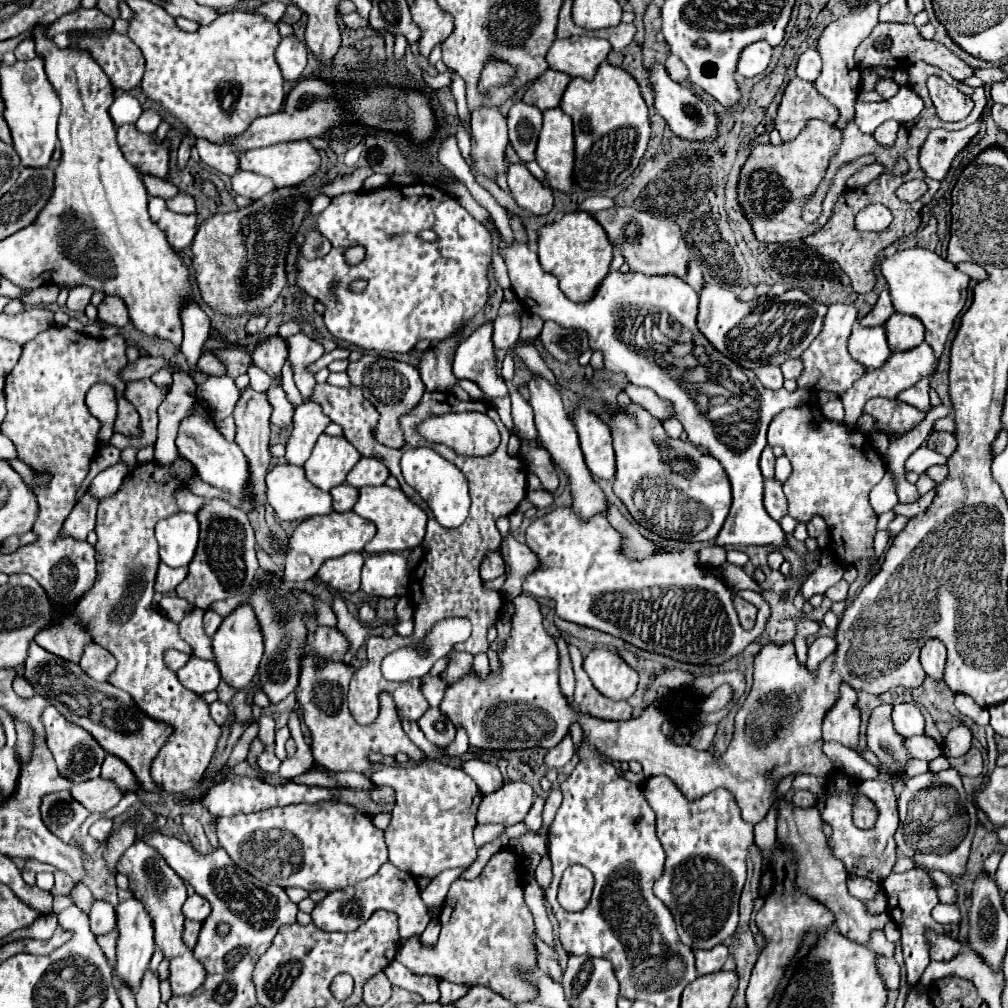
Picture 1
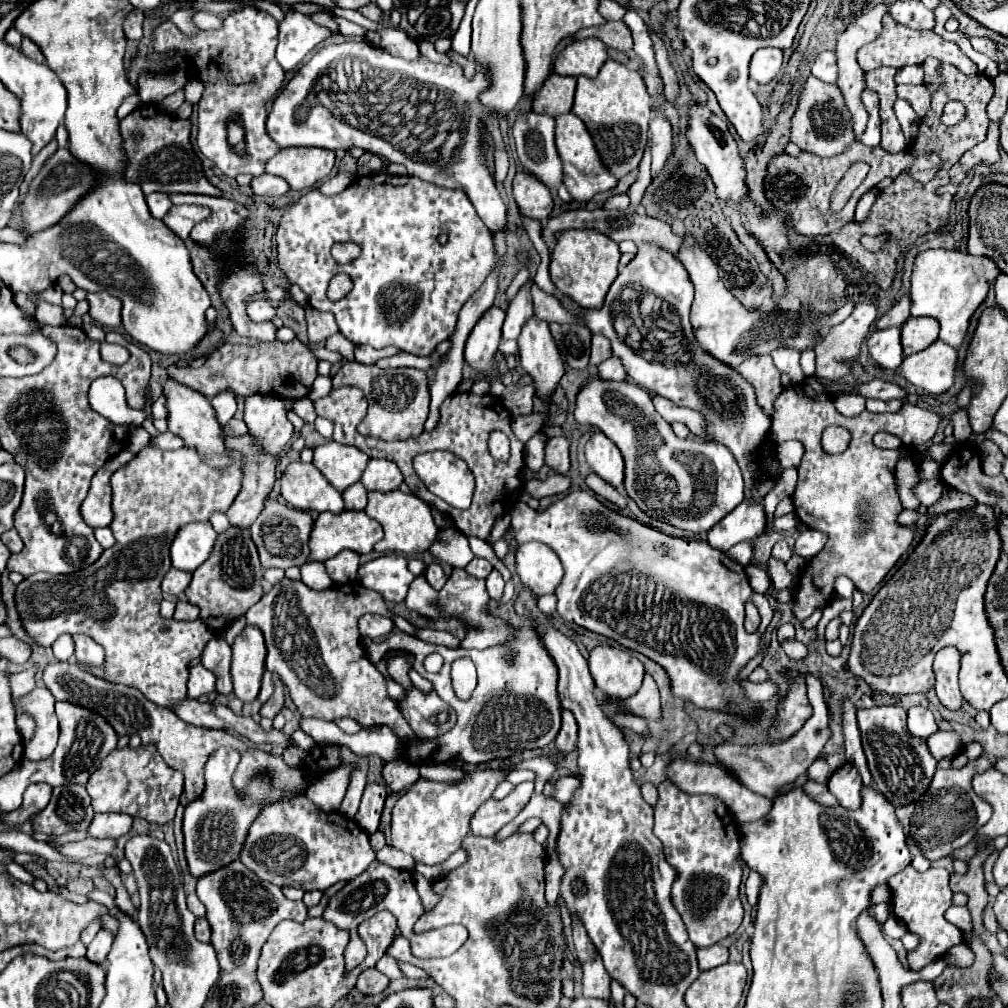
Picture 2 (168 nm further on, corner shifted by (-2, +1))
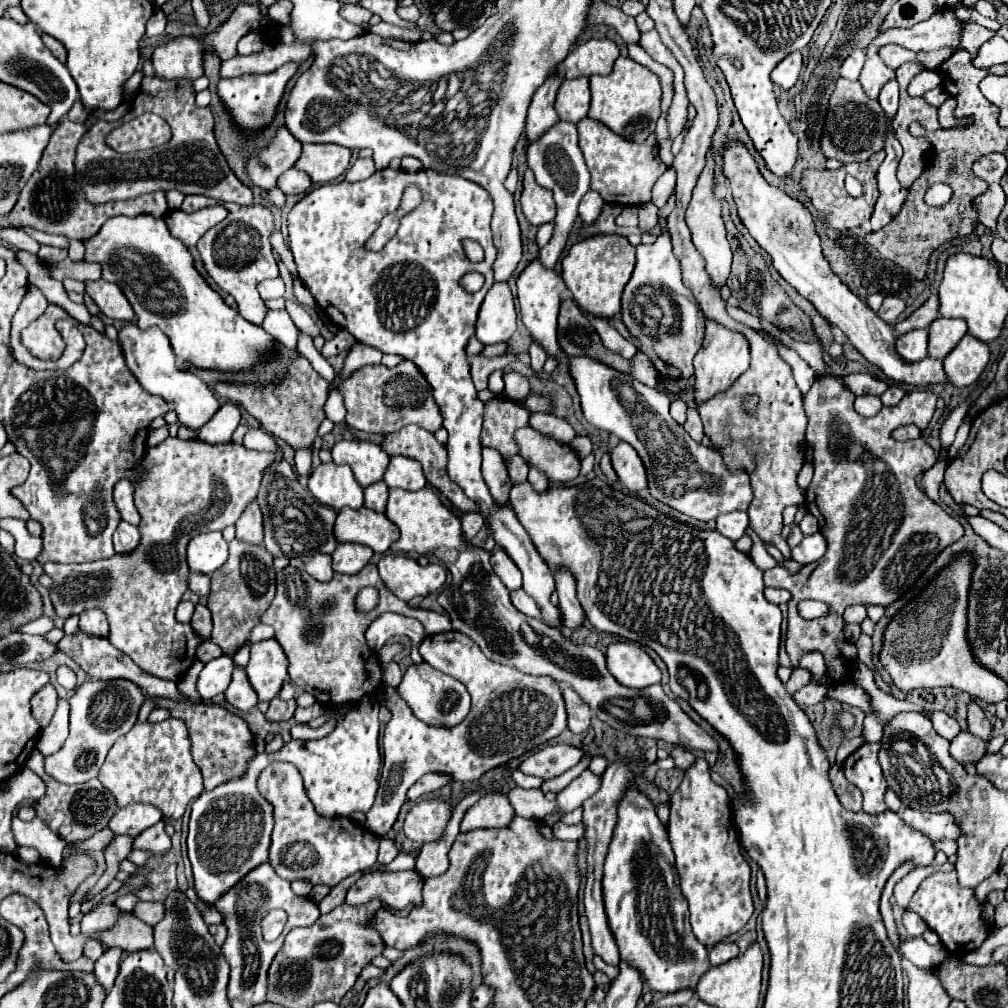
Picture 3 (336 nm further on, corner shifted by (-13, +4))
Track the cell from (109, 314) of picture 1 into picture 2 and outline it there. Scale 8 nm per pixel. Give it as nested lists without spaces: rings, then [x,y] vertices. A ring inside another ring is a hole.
[[[88,293],[88,303],[90,303],[90,317],[102,325],[102,327],[110,327],[116,329],[120,327],[120,309],[122,303],[118,297],[108,295],[108,293]]]

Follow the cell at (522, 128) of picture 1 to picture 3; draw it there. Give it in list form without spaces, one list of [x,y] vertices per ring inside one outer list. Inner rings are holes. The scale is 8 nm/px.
[[[563,122],[557,128],[551,128],[547,132],[547,136],[541,136],[541,140],[537,144],[529,144],[527,162],[529,162],[529,168],[535,174],[537,184],[551,190],[553,198],[557,202],[557,216],[553,218],[553,224],[555,224],[553,238],[545,248],[539,250],[539,260],[547,268],[553,268],[557,258],[561,256],[565,244],[567,244],[573,222],[577,220],[577,206],[579,206],[581,198],[585,196],[585,192],[589,190],[589,182],[591,182],[587,164],[583,160],[583,152],[577,144],[577,126],[569,124],[569,122]]]

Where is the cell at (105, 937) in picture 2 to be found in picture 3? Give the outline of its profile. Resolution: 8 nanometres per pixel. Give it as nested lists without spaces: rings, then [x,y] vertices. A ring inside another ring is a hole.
[[[111,948],[109,952],[103,952],[103,956],[95,962],[93,974],[95,974],[97,984],[103,986],[105,992],[109,992],[109,988],[113,988],[113,982],[119,972],[119,958],[121,958],[121,950]]]

